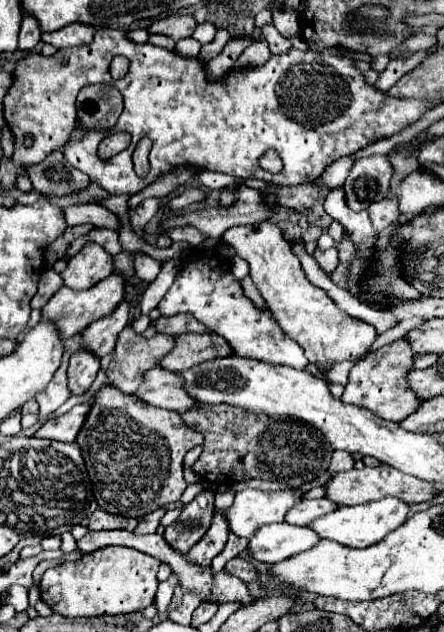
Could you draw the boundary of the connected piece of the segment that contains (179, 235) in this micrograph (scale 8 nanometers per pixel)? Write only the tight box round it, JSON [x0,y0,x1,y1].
[166,227,202,245]

